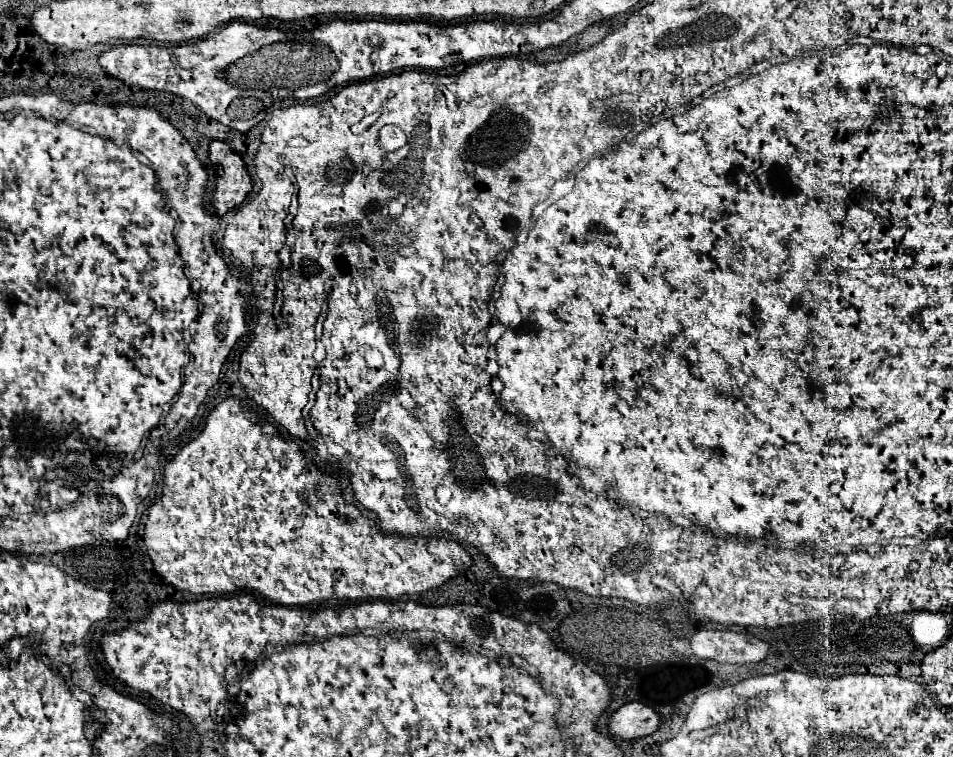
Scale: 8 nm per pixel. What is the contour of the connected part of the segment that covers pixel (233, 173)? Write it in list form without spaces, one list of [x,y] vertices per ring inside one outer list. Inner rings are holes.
[[[213,141],[209,145],[209,159],[219,167],[219,181],[211,197],[215,215],[223,217],[227,211],[239,207],[251,191],[251,177],[245,169],[243,159],[233,153],[227,143]]]

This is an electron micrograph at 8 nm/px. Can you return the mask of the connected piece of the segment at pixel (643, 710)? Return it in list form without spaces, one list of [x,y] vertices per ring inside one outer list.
[[[625,703],[621,705],[607,721],[609,735],[615,739],[637,739],[651,735],[659,727],[659,715],[643,703]]]

